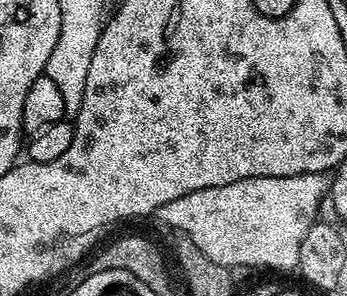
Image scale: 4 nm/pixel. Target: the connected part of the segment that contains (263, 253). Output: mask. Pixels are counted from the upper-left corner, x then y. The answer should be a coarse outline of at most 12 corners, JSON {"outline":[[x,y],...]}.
{"outline":[[323,172],[251,176],[154,214],[231,270],[292,268]]}

